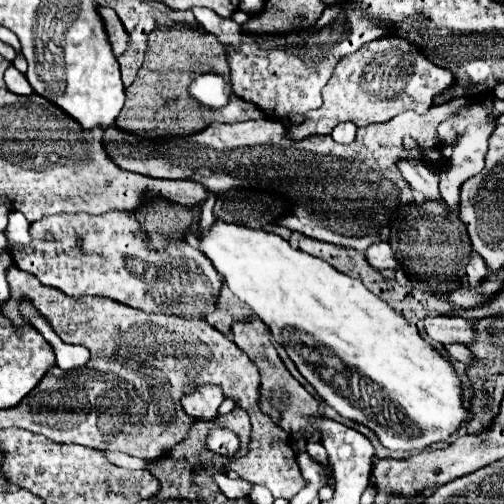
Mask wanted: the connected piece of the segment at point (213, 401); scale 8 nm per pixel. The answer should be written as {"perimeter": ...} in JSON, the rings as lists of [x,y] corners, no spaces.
{"perimeter":[[[205,384],[205,386],[197,386],[191,392],[187,392],[181,398],[181,406],[183,406],[183,412],[189,414],[191,418],[203,420],[203,422],[213,422],[213,420],[217,420],[217,410],[223,400],[225,400],[225,396],[219,386]]]}

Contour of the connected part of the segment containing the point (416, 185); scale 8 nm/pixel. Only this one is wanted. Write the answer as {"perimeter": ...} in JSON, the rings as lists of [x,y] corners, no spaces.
{"perimeter":[[[397,160],[397,168],[405,182],[423,198],[441,200],[437,170],[423,160]]]}

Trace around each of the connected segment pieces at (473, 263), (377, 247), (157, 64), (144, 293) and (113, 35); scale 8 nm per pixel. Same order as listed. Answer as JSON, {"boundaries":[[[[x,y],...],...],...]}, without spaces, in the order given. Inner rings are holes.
{"boundaries":[[[[473,252],[473,260],[469,260],[469,268],[467,268],[467,280],[475,288],[477,284],[481,284],[485,280],[485,276],[489,276],[485,260],[477,252]]],[[[379,242],[379,244],[371,244],[365,250],[365,258],[369,262],[371,268],[375,268],[377,272],[389,270],[389,268],[397,268],[397,260],[393,256],[393,250],[387,242]]],[[[177,24],[173,28],[157,28],[149,34],[143,68],[125,92],[125,106],[115,120],[115,126],[119,130],[139,134],[145,140],[159,140],[197,134],[205,130],[211,122],[245,122],[261,118],[261,112],[257,112],[253,104],[243,104],[235,96],[225,108],[217,110],[199,104],[189,94],[189,84],[195,80],[197,74],[203,72],[215,72],[229,81],[230,70],[225,60],[225,46],[221,46],[213,34],[189,28],[187,24]]],[[[127,210],[99,216],[85,212],[43,216],[31,224],[31,236],[33,242],[29,246],[13,248],[15,266],[67,296],[103,296],[143,312],[175,314],[181,318],[201,318],[217,308],[215,302],[223,282],[209,258],[187,242],[167,240],[169,250],[161,252],[147,248],[147,234]],[[45,232],[51,232],[55,238],[45,242]]],[[[97,8],[97,12],[99,12],[101,20],[103,20],[109,44],[113,48],[113,54],[121,56],[127,50],[127,32],[125,32],[121,20],[117,18],[117,14],[111,8]]]]}

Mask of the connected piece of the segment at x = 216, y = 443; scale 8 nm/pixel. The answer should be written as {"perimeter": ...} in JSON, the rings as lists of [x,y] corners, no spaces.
{"perimeter":[[[213,428],[207,434],[205,446],[207,446],[207,450],[211,450],[217,456],[233,458],[239,450],[239,436],[229,428]]]}

